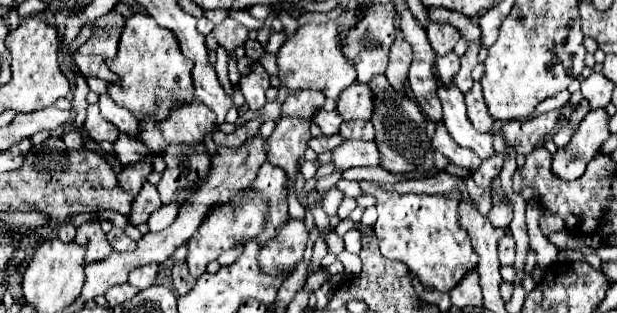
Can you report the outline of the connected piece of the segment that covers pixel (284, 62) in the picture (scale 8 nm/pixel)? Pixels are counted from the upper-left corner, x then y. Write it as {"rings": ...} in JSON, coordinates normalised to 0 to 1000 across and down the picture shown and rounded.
{"rings":[[[536,61],[527,80],[511,80],[511,73],[491,80],[452,157],[452,169],[449,169],[449,214],[452,214],[449,323],[452,329],[462,329],[465,304],[475,291],[485,291],[485,284],[514,284],[514,291],[524,291],[527,310],[546,323],[549,297],[575,259],[579,233],[575,233],[572,208],[549,163],[546,80],[549,80],[549,61]]]}

